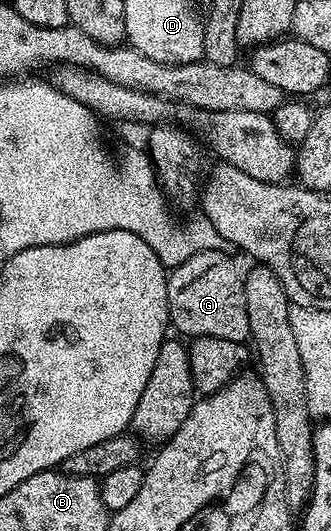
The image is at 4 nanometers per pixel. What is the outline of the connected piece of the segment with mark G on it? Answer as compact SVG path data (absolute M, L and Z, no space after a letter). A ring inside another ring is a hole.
M222 249L200 251L184 263L169 270L168 287L169 324L174 325L186 339L215 337L245 342L250 336L248 307L244 303L244 277L234 266L232 258Z

